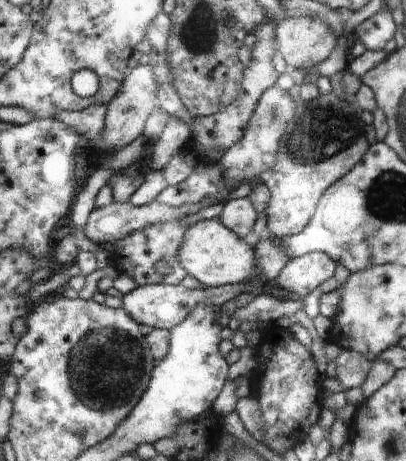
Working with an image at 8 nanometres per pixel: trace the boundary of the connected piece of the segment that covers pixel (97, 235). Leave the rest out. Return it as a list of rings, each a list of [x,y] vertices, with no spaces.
[[[113,201],[111,204],[108,204],[108,206],[104,206],[104,208],[95,208],[95,210],[92,210],[87,224],[85,225],[84,233],[89,240],[99,246],[102,246],[105,242],[114,244],[114,242],[122,239],[124,236],[130,235],[136,230],[141,230],[145,228],[145,226],[162,221],[182,219],[209,206],[211,206],[209,203],[206,205],[201,203],[200,205],[170,207],[166,204],[156,203],[155,201],[146,205],[134,206],[134,204],[130,202],[120,203]]]

